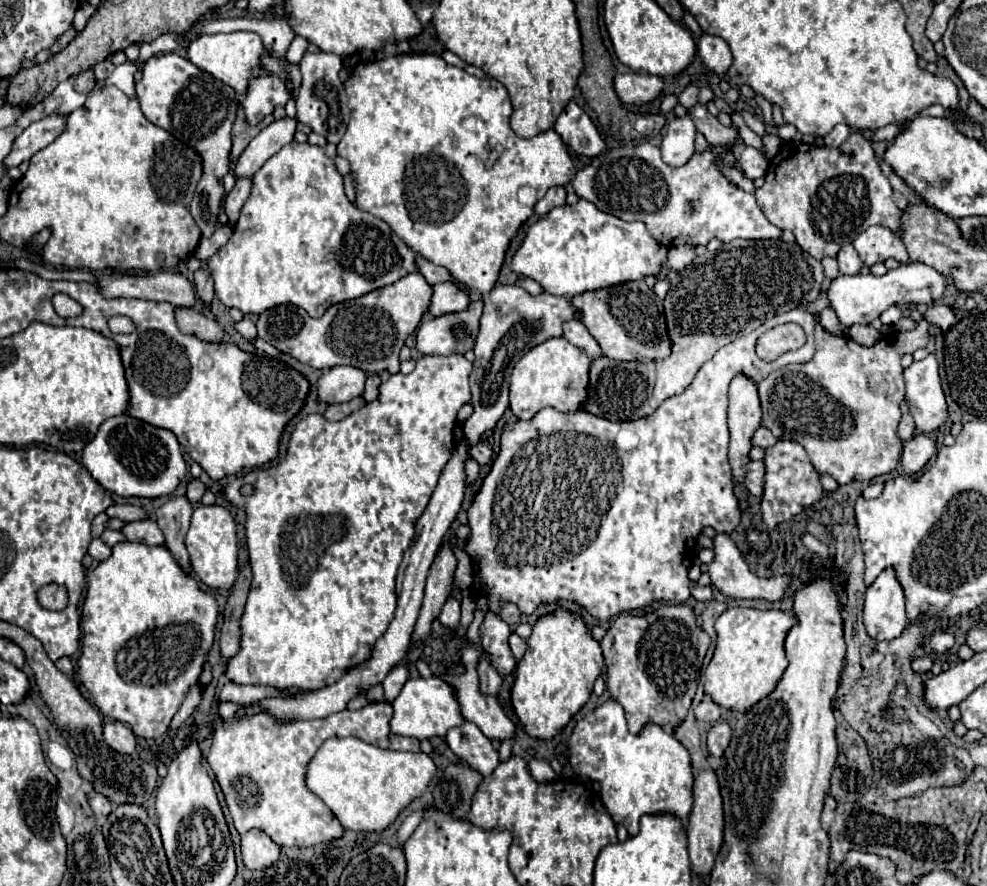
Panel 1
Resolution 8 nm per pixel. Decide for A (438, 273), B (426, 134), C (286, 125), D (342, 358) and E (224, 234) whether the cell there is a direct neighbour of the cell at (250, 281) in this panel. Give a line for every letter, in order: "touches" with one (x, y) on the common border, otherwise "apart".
A: touches (415, 263)
B: touches (388, 225)
C: touches (272, 156)
D: touches (338, 302)
E: touches (217, 249)

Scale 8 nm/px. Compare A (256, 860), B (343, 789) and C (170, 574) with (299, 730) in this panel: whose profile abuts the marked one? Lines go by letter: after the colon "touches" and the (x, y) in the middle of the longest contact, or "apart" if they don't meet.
A: touches (263, 832)
B: touches (343, 737)
C: apart

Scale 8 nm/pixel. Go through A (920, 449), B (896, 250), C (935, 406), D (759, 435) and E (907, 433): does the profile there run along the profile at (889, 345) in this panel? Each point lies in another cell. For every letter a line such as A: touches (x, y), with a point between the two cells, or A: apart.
A: touches (900, 456)
B: apart
C: touches (904, 385)
D: touches (769, 430)
E: touches (899, 423)

